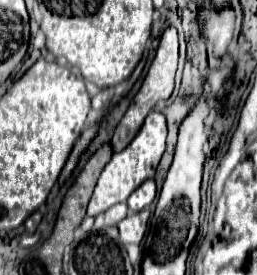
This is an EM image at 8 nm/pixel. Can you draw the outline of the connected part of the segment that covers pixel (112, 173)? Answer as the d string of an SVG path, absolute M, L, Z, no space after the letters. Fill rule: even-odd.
M154 110L146 116L146 120L144 120L140 132L136 134L136 138L122 152L116 152L112 156L112 160L104 166L104 170L98 178L98 184L94 188L94 194L90 198L90 204L88 204L88 216L98 216L106 208L110 208L114 204L120 204L120 202L126 202L128 196L144 180L154 176L156 166L158 166L164 150L166 150L166 118L164 118L164 114Z

